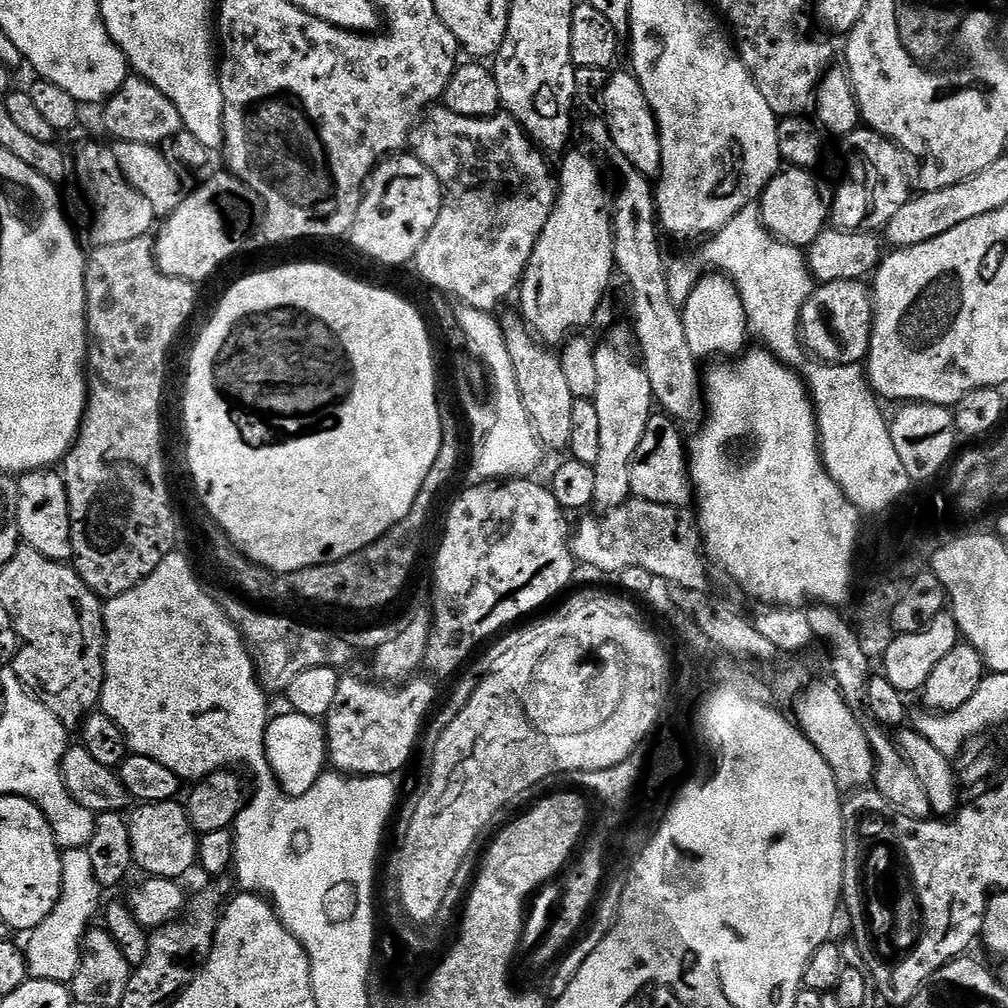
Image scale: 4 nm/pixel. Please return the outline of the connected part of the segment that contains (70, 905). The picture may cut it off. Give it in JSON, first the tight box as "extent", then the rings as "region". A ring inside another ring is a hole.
{"extent":[24,848,100,983],"region":[[[86,848],[68,849],[61,853],[62,890],[54,910],[27,935],[24,944],[28,974],[31,979],[71,983],[80,964],[80,944],[95,914],[100,910],[100,883],[94,877],[94,864]]]}

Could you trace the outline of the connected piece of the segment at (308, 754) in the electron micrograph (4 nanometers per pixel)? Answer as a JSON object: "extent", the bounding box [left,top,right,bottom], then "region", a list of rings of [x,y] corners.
{"extent":[264,710,329,796],"region":[[[291,710],[285,713],[285,716],[273,715],[268,721],[264,739],[266,758],[281,790],[290,796],[301,796],[311,790],[320,781],[320,777],[325,775],[326,765],[329,763],[328,734],[320,720]]]}

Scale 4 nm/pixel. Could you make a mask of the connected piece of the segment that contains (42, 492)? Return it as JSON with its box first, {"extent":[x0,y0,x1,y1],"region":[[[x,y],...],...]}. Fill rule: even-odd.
{"extent":[16,470,73,562],"region":[[[56,470],[25,472],[19,477],[16,489],[18,490],[16,521],[21,541],[27,547],[38,550],[38,554],[46,558],[61,562],[71,561],[73,554],[70,538],[70,506],[63,475]]]}

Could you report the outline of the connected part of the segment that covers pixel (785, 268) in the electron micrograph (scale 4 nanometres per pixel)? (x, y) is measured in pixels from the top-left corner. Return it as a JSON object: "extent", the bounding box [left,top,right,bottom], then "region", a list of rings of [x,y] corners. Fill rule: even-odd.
{"extent":[701,206,814,370],"region":[[[756,206],[743,208],[715,236],[707,237],[702,247],[701,262],[709,264],[709,269],[729,276],[738,294],[742,294],[749,333],[757,336],[761,340],[757,341],[767,351],[793,370],[810,360],[800,339],[800,312],[814,291],[814,277],[808,271],[805,253],[783,244],[768,232],[760,221],[760,209]]]}

